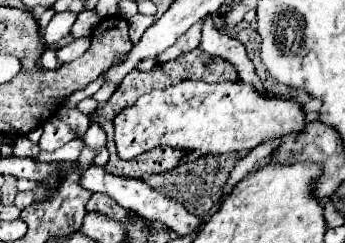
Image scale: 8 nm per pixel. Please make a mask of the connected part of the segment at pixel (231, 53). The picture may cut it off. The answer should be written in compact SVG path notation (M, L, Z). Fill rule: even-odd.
M205 17L203 19L203 37L201 37L201 45L199 45L205 53L211 53L211 55L219 55L223 57L225 61L233 63L239 77L243 81L249 81L253 83L253 87L259 91L259 93L265 93L257 73L255 73L255 67L251 63L251 59L247 57L247 51L245 47L231 35L225 35L225 33L219 33L219 29L213 25L213 19L211 17Z

